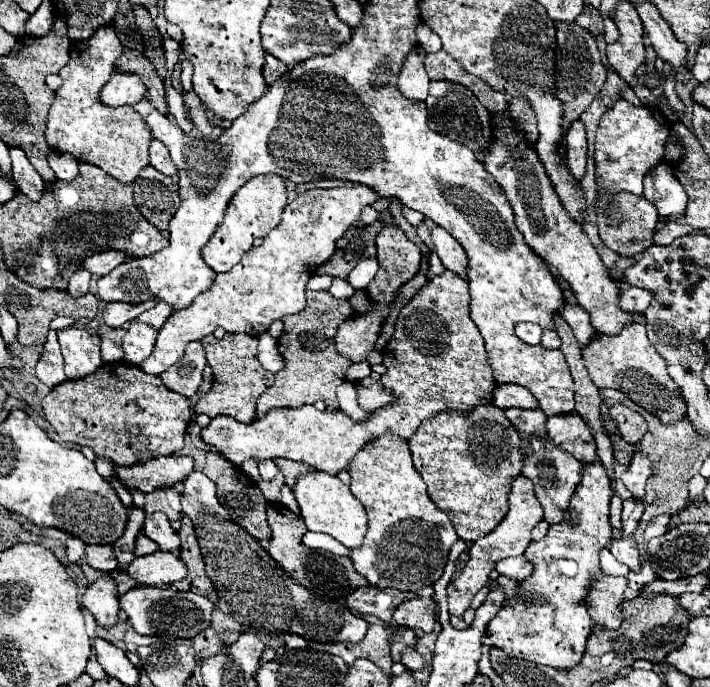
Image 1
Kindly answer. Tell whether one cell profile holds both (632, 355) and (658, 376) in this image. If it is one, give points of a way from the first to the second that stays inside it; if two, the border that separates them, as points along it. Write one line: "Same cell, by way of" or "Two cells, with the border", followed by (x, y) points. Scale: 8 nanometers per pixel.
Same cell, by way of (645, 363)

